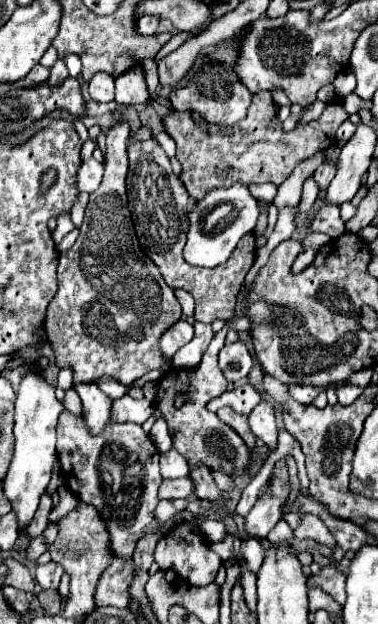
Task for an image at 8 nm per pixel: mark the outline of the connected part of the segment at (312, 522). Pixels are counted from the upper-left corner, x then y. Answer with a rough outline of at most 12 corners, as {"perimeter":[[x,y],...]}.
{"perimeter":[[302,517],[296,539],[336,547],[330,529],[320,517]]}

